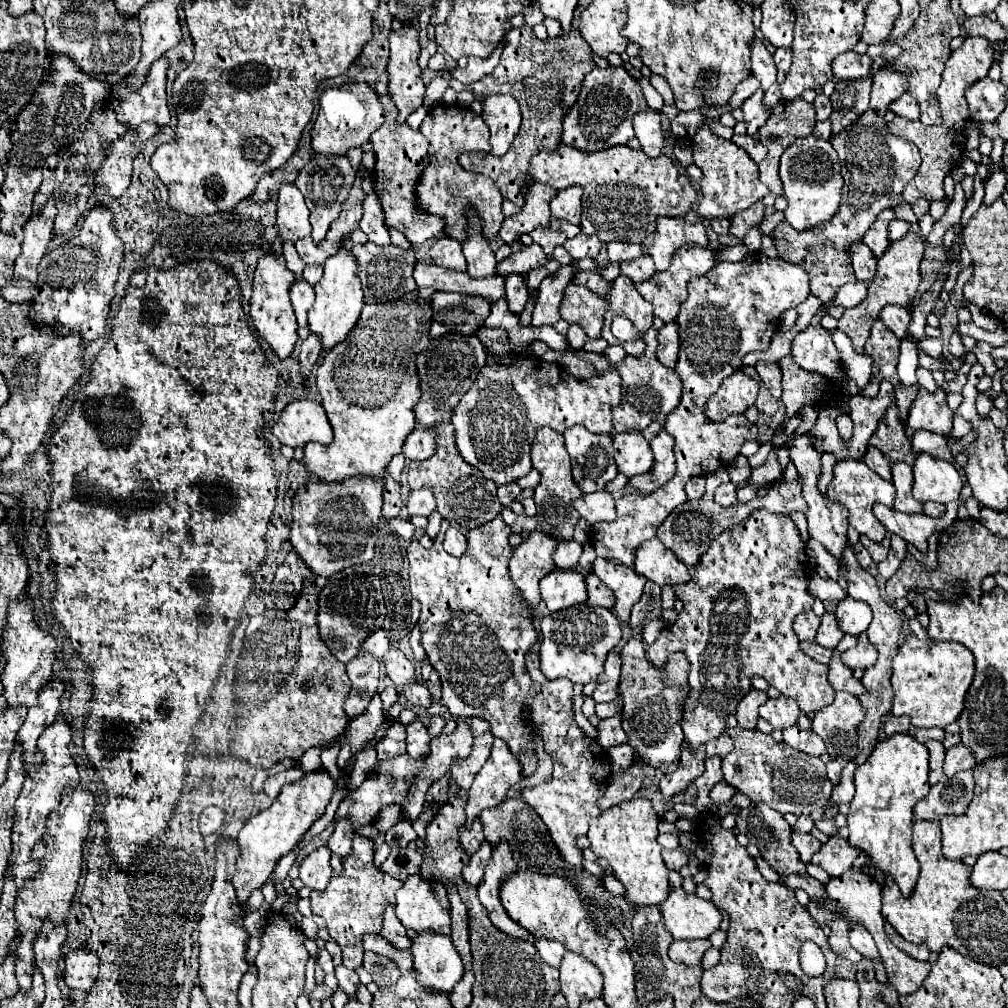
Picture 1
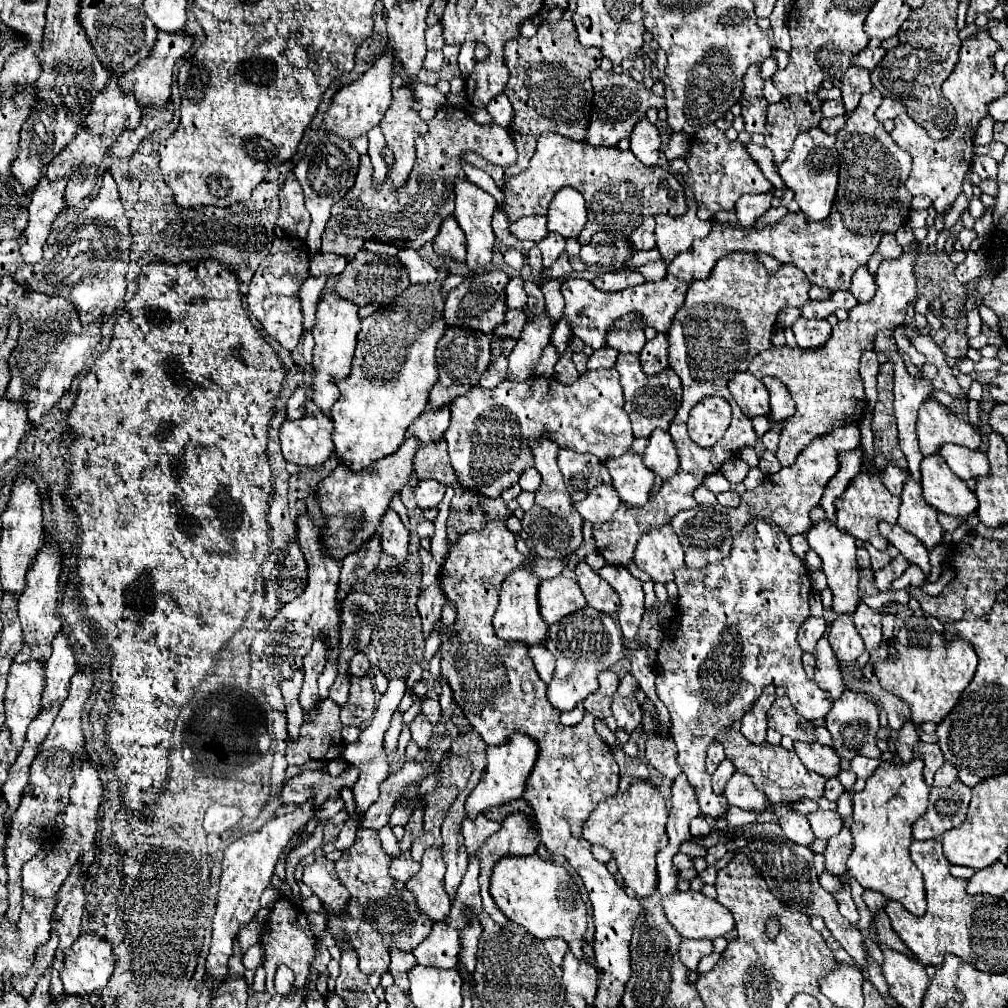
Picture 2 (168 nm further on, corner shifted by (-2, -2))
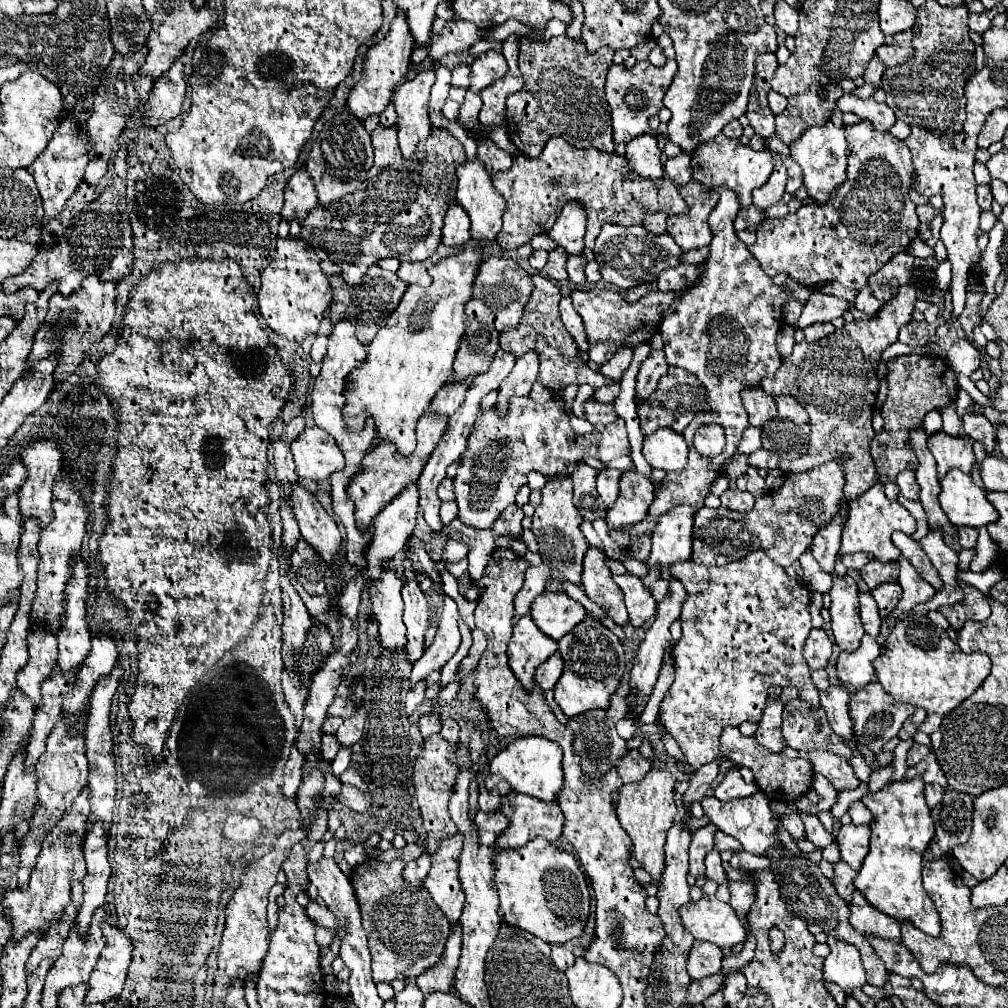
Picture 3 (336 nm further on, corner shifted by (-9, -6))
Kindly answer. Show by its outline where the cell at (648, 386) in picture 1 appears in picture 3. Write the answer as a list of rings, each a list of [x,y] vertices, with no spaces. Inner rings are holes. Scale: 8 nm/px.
[[[671,366],[667,376],[663,376],[659,380],[659,386],[651,394],[651,398],[637,404],[639,428],[641,428],[643,436],[651,436],[659,426],[661,428],[671,428],[671,430],[681,434],[689,424],[689,412],[695,414],[695,412],[707,410],[707,408],[709,408],[709,404],[705,402],[705,388],[699,384],[699,380],[691,372]]]

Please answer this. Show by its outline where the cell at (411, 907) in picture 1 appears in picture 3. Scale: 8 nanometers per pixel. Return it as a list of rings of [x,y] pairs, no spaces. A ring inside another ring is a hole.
[[[461,834],[445,838],[437,854],[431,856],[431,870],[423,880],[423,888],[429,890],[433,902],[443,910],[451,924],[459,920],[461,908],[465,904],[465,894],[461,890],[457,876],[459,852],[461,852]]]

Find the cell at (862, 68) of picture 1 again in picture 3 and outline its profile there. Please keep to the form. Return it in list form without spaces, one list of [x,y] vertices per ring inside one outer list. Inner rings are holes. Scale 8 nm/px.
[[[883,44],[877,50],[879,62],[883,62],[887,68],[903,64],[911,54],[913,54],[911,44]]]

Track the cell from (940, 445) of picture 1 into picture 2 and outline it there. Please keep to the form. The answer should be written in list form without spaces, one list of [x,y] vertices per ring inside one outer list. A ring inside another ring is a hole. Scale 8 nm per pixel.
[[[948,444],[940,450],[940,456],[944,456],[946,464],[962,478],[962,480],[970,480],[970,478],[982,478],[988,476],[990,472],[990,462],[986,458],[986,452],[982,450],[970,450],[964,446],[956,446],[956,444]]]

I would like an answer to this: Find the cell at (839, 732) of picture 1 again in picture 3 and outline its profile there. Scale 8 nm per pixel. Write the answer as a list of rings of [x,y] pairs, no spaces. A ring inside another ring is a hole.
[[[871,682],[863,688],[859,688],[851,700],[849,700],[849,716],[853,720],[853,734],[857,744],[861,746],[869,746],[871,752],[881,752],[881,746],[891,740],[893,736],[897,736],[901,724],[913,714],[913,706],[911,704],[901,704],[895,702],[883,688],[879,682]]]

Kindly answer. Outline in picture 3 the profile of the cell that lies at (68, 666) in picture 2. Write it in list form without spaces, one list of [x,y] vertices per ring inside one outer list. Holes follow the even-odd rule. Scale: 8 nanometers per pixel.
[[[77,558],[73,568],[73,578],[67,584],[65,614],[61,618],[59,640],[59,668],[63,674],[79,670],[83,658],[91,650],[91,632],[85,620],[85,598],[87,598],[87,570],[81,558]]]

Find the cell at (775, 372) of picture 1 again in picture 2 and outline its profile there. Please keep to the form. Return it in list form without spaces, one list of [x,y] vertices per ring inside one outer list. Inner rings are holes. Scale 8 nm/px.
[[[764,376],[762,382],[770,392],[770,414],[768,414],[770,424],[786,422],[796,412],[796,404],[794,404],[792,396],[788,394],[786,386],[782,382],[776,382],[774,378]]]

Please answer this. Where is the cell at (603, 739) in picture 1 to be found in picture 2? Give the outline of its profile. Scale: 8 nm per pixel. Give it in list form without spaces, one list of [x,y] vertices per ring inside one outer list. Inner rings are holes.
[[[628,672],[620,684],[618,690],[614,694],[614,702],[612,702],[612,716],[616,718],[618,726],[626,732],[632,732],[640,722],[642,722],[642,710],[640,704],[636,700],[636,690],[640,688],[638,680]]]

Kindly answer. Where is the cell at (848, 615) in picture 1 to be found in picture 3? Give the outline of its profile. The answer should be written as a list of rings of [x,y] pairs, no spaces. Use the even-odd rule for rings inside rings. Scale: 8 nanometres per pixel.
[[[863,636],[861,646],[855,652],[841,652],[837,658],[837,676],[851,686],[865,686],[875,680],[871,662],[879,656],[879,644],[871,636]]]

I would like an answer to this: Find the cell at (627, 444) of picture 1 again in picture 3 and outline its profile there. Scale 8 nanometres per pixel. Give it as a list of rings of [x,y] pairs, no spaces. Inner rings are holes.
[[[627,470],[619,482],[619,498],[607,512],[609,528],[625,528],[641,522],[653,502],[653,482],[651,478]]]

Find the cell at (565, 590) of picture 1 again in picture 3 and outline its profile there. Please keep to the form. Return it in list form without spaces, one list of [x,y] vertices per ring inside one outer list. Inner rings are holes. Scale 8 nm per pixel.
[[[543,592],[531,604],[531,616],[541,632],[553,640],[561,640],[587,616],[587,610],[565,592]]]

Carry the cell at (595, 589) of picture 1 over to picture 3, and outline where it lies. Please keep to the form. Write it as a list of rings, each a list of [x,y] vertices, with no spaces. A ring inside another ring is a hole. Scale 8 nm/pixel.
[[[589,548],[583,560],[583,584],[581,588],[585,590],[585,594],[599,604],[607,616],[623,626],[629,622],[627,618],[627,610],[623,604],[623,592],[621,588],[613,582],[609,568],[605,566],[605,554],[597,548]]]

